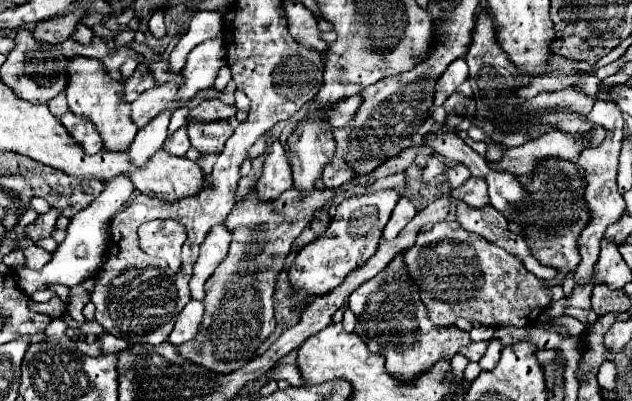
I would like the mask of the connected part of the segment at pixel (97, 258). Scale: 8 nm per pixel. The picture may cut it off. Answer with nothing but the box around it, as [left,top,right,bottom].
[17,174,135,296]

